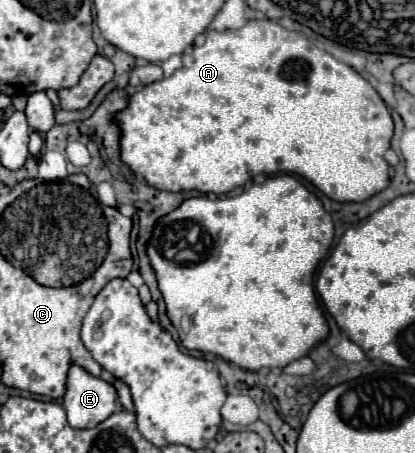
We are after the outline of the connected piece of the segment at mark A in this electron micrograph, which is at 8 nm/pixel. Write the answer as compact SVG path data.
M264 19L264 21L248 21L242 29L228 29L228 31L212 31L208 29L204 33L204 43L200 47L190 47L182 55L182 69L174 71L170 77L154 81L150 85L144 85L136 93L130 95L130 101L126 109L118 111L114 115L114 121L120 127L120 159L134 171L136 175L142 175L148 185L162 189L162 191L200 191L200 193L230 193L236 187L244 187L254 175L258 173L291 173L304 179L308 179L312 185L316 185L324 195L328 195L334 201L366 201L372 195L386 189L390 183L390 165L384 161L384 151L390 147L394 123L392 117L382 101L382 97L376 93L376 89L350 65L336 61L330 53L314 47L306 37L302 37L296 31L288 31L280 27L276 21Z

